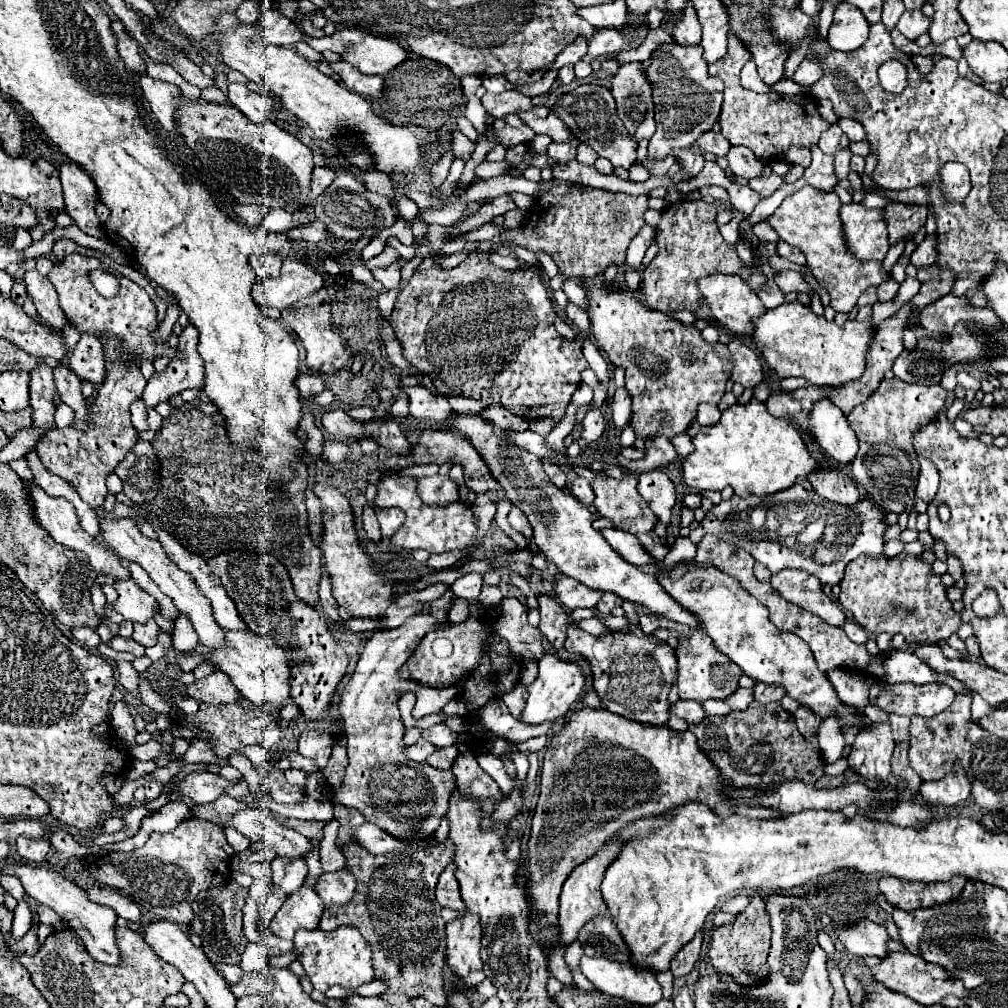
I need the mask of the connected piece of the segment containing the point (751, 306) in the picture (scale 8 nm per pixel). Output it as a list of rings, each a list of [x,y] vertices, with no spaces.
[[[710,274],[706,278],[700,278],[698,288],[700,288],[700,294],[704,296],[706,304],[710,306],[714,318],[720,324],[724,324],[730,332],[752,334],[754,332],[754,318],[758,318],[760,314],[766,312],[758,294],[736,274],[716,274],[716,276]]]

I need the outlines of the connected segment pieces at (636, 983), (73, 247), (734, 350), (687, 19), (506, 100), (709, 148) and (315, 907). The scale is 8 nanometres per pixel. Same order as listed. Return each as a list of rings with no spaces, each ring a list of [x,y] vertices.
[[[590,956],[580,960],[580,968],[584,976],[604,994],[642,1006],[652,1006],[662,1000],[662,986],[650,970],[638,970],[630,964]]]
[[[60,238],[60,240],[56,240],[56,244],[54,244],[54,254],[58,256],[58,260],[60,258],[64,258],[64,256],[68,256],[68,254],[72,254],[72,252],[80,252],[80,254],[86,254],[86,256],[96,256],[100,262],[110,262],[110,258],[106,256],[106,254],[102,254],[102,252],[98,252],[98,250],[92,250],[92,248],[84,248],[84,246],[80,246],[80,244],[76,244],[74,240],[68,240],[68,238]]]
[[[732,340],[728,350],[732,354],[732,382],[742,384],[744,388],[754,388],[758,382],[762,382],[762,362],[754,350],[750,350],[740,340]]]
[[[690,2],[682,10],[680,18],[674,22],[672,36],[674,36],[674,40],[678,44],[684,44],[684,46],[690,46],[690,44],[698,44],[700,42],[700,24],[698,24],[696,12],[694,12],[694,8],[692,8]]]
[[[486,92],[482,96],[482,106],[492,118],[502,118],[502,120],[508,114],[518,114],[518,112],[526,112],[534,108],[532,98],[520,92],[500,92],[500,94]]]
[[[714,130],[700,134],[700,138],[696,140],[696,146],[702,152],[710,152],[714,156],[726,156],[730,150],[730,142],[720,132],[714,132]]]
[[[302,886],[300,890],[288,894],[282,908],[276,912],[270,930],[274,936],[282,940],[292,940],[296,930],[314,930],[318,928],[320,914],[324,910],[324,904],[320,902],[320,896],[308,886]]]

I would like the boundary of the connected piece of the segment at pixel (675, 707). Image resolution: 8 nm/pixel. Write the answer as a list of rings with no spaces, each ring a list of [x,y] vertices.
[[[678,700],[678,702],[670,704],[670,714],[678,716],[678,718],[684,718],[688,724],[698,724],[706,718],[700,702],[684,702],[684,700]]]

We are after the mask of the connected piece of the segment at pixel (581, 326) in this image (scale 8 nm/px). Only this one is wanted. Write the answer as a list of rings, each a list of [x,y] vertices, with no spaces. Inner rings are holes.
[[[568,304],[568,306],[566,306],[566,316],[568,316],[568,320],[570,320],[574,326],[578,326],[578,330],[582,330],[582,332],[588,332],[588,330],[590,330],[588,314],[586,314],[582,308],[578,308],[578,306],[574,306],[574,304]]]

